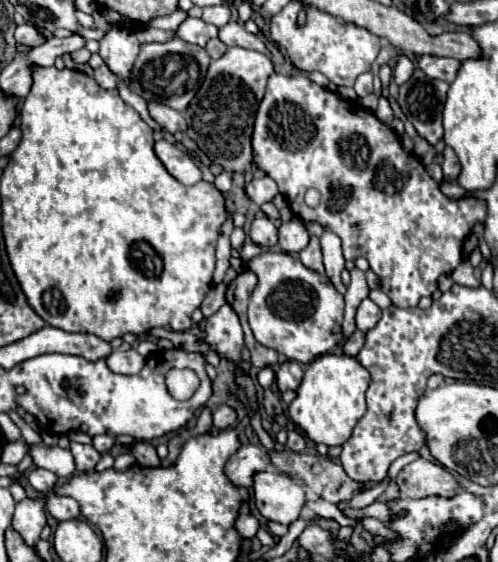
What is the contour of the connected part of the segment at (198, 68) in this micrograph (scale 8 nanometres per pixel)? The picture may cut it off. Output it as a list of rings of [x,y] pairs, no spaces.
[[[180,38],[164,44],[142,44],[132,70],[132,88],[144,100],[158,100],[160,104],[166,104],[174,110],[184,110],[204,80],[210,60],[212,58],[204,48],[186,44]]]

